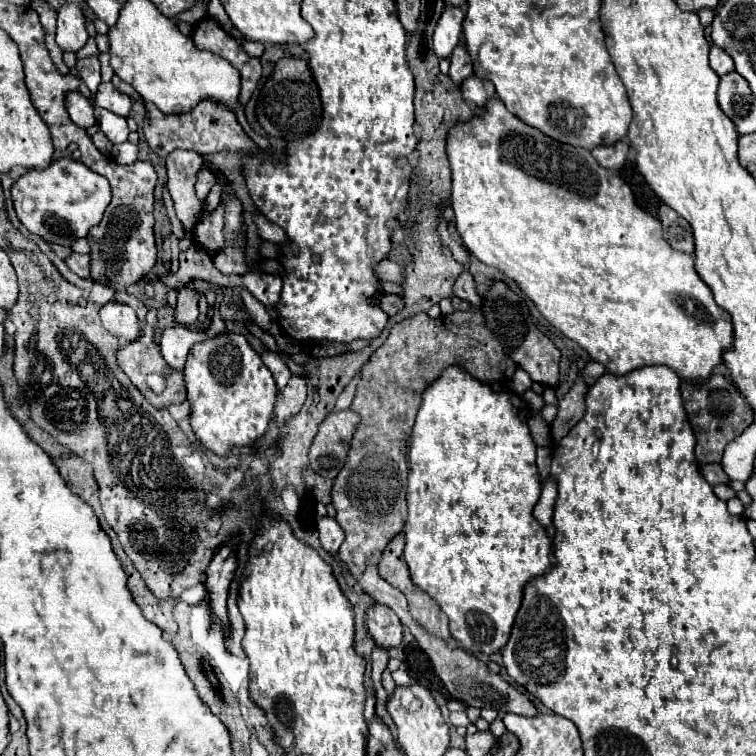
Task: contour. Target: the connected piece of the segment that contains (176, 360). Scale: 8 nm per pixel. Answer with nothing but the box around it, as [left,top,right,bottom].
[160,318,226,370]

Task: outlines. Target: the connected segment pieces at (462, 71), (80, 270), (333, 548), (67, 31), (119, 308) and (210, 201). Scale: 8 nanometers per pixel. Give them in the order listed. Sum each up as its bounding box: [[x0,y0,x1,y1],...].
[[450,44,472,86],[66,254,90,278],[318,516,344,554],[56,4,88,52],[100,302,140,344],[206,178,226,210]]

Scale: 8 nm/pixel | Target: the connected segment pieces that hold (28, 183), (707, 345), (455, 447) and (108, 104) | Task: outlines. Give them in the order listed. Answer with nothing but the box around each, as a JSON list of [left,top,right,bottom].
[[12,158,110,246],[448,98,734,384],[404,366,552,654],[94,82,132,116]]

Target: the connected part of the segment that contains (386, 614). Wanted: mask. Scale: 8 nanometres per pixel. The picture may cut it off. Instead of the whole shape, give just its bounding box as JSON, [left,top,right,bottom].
[366,604,410,648]

